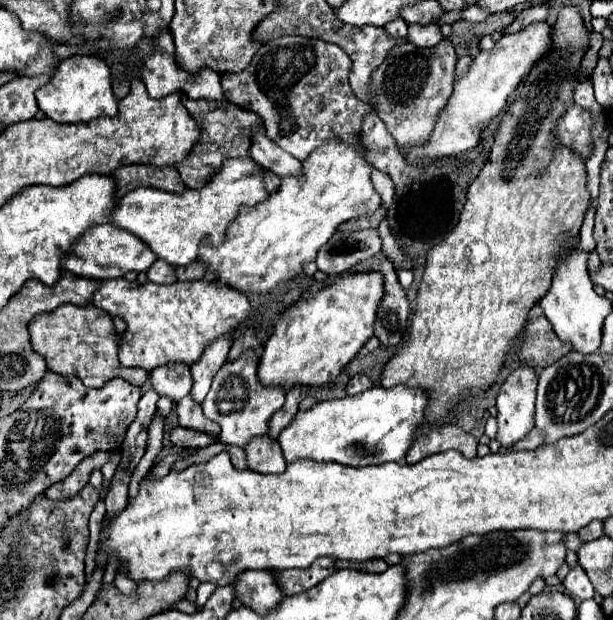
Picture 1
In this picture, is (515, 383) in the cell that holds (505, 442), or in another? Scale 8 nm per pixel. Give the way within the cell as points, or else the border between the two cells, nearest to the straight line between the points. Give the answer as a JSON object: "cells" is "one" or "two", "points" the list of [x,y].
{"cells":"one","points":[[505,440],[524,414]]}

